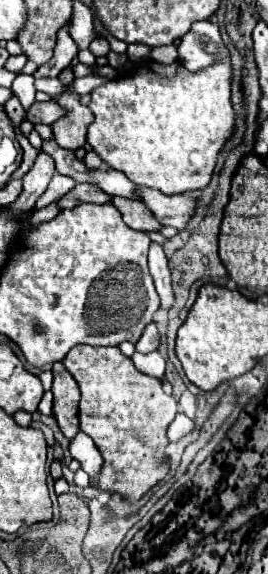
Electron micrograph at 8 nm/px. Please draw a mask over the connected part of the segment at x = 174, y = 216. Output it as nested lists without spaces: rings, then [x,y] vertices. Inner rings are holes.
[[[139,186],[135,194],[141,198],[141,202],[147,206],[147,210],[153,214],[153,218],[159,224],[173,226],[177,230],[185,228],[195,208],[195,194],[165,196],[163,192],[147,188],[147,186]]]

